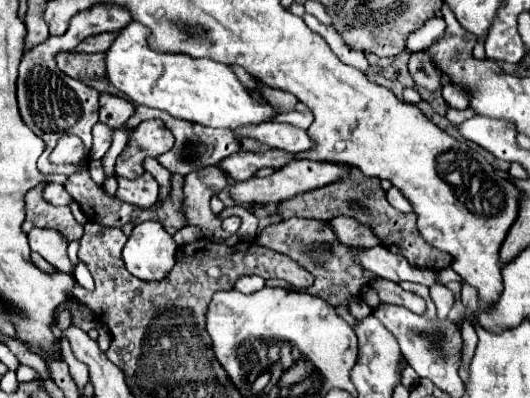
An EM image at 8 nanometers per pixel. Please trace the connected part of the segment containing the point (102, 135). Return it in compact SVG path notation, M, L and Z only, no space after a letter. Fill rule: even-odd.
M98 122L94 126L92 134L94 134L94 144L92 144L92 150L90 150L90 158L102 158L106 154L106 150L110 148L112 132L110 132L110 128L106 128L106 124Z

